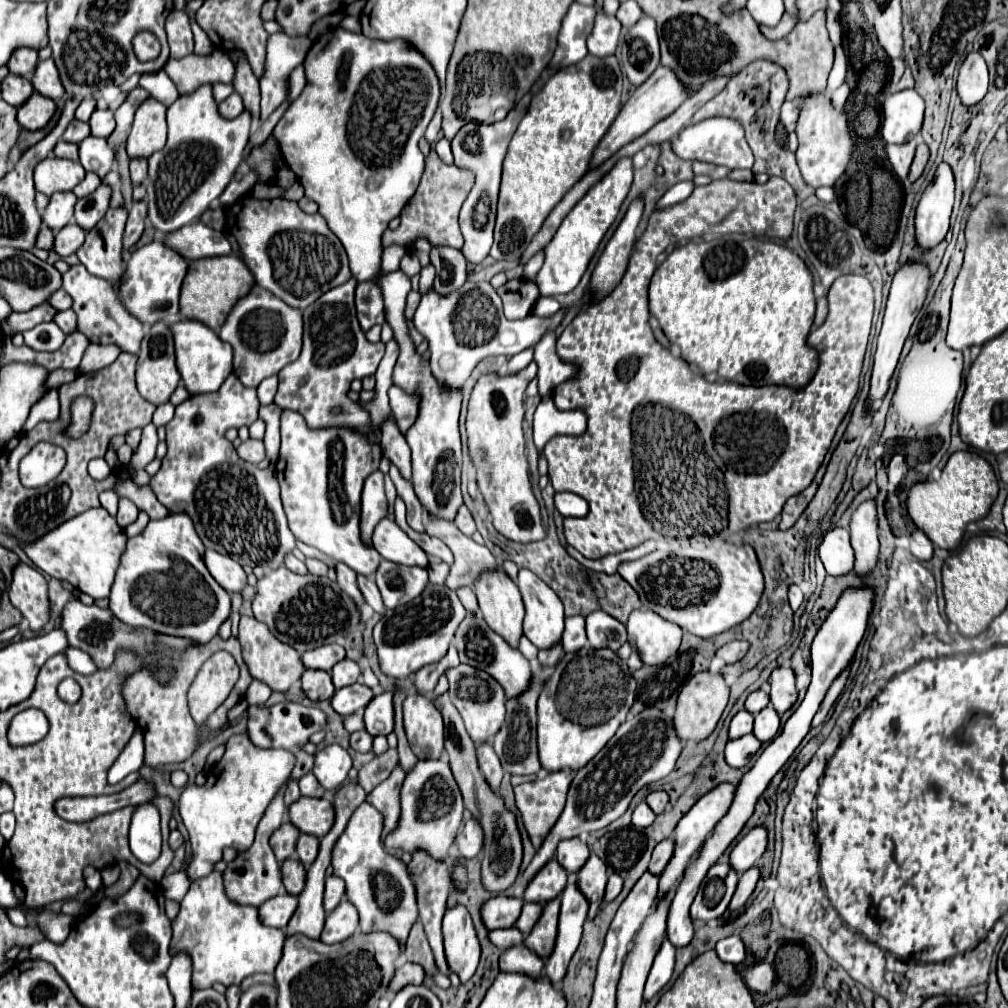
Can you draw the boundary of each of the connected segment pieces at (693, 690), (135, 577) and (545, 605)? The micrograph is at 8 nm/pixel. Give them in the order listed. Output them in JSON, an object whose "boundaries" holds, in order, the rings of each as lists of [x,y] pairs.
{"boundaries":[[[[701,671],[687,679],[681,687],[675,711],[675,729],[683,741],[701,741],[713,733],[717,721],[723,715],[723,709],[729,699],[729,687],[723,681],[721,673]]],[[[169,513],[163,519],[149,521],[139,535],[127,541],[127,549],[121,555],[121,565],[109,595],[111,613],[131,627],[145,627],[163,635],[185,637],[197,645],[209,643],[217,635],[221,623],[231,615],[231,597],[207,571],[205,563],[201,561],[203,553],[205,547],[187,513]]],[[[521,569],[517,587],[525,603],[523,633],[537,649],[551,649],[563,635],[563,603],[535,573]]]]}

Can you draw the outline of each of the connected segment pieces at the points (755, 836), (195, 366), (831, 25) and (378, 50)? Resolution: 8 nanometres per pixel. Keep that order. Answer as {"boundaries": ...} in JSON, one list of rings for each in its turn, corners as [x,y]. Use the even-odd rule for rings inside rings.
{"boundaries":[[[[755,827],[751,829],[731,851],[729,855],[729,865],[733,871],[743,873],[747,869],[751,869],[757,859],[763,855],[767,847],[767,831],[763,827]]],[[[179,321],[171,325],[173,339],[175,339],[175,351],[177,351],[177,363],[181,363],[181,379],[189,395],[201,395],[201,393],[215,393],[227,375],[233,371],[233,349],[231,345],[225,345],[209,327],[199,325],[197,321]]],[[[827,8],[826,27],[828,29],[830,39],[834,46],[842,41],[842,29],[839,21],[839,15]]],[[[341,25],[333,27],[327,35],[323,35],[319,41],[315,41],[311,45],[311,49],[309,49],[309,53],[305,57],[303,67],[305,67],[305,75],[307,75],[307,85],[305,85],[303,93],[297,97],[297,101],[293,101],[293,105],[285,111],[285,115],[281,117],[281,121],[275,125],[273,137],[279,143],[279,151],[281,151],[283,161],[299,177],[299,183],[305,189],[305,197],[309,197],[311,201],[315,201],[319,205],[319,215],[325,217],[329,229],[343,243],[343,247],[347,251],[347,257],[349,257],[351,275],[357,281],[369,281],[369,279],[375,279],[379,275],[379,267],[381,267],[379,261],[381,261],[381,253],[383,253],[383,247],[381,247],[381,235],[383,235],[383,231],[387,229],[387,225],[389,225],[391,219],[399,217],[401,209],[413,197],[413,193],[415,193],[415,189],[419,185],[421,169],[423,169],[423,153],[417,147],[417,141],[423,137],[423,133],[425,133],[425,129],[427,129],[427,125],[429,125],[429,121],[431,121],[431,117],[433,117],[433,113],[437,109],[437,101],[439,101],[437,77],[433,73],[433,67],[427,65],[427,61],[421,59],[415,49],[409,49],[409,45],[405,45],[405,41],[397,41],[397,43],[373,43],[365,35],[351,33],[351,31],[343,29]],[[375,169],[377,171],[385,169],[385,173],[375,173],[375,177],[379,175],[379,181],[375,181],[371,185],[371,175],[373,175]]]]}

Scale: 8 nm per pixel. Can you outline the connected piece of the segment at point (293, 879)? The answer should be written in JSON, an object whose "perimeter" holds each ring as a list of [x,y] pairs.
{"perimeter":[[[297,859],[283,861],[281,877],[283,877],[283,885],[289,895],[297,895],[301,893],[301,887],[305,887],[305,867]]]}

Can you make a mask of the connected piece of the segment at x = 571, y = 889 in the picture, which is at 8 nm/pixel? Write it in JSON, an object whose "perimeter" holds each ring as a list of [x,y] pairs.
{"perimeter":[[[569,881],[565,891],[561,893],[561,913],[559,913],[559,927],[553,953],[547,957],[545,975],[551,983],[561,983],[565,969],[579,947],[583,923],[587,917],[587,901],[577,893],[577,885]]]}

